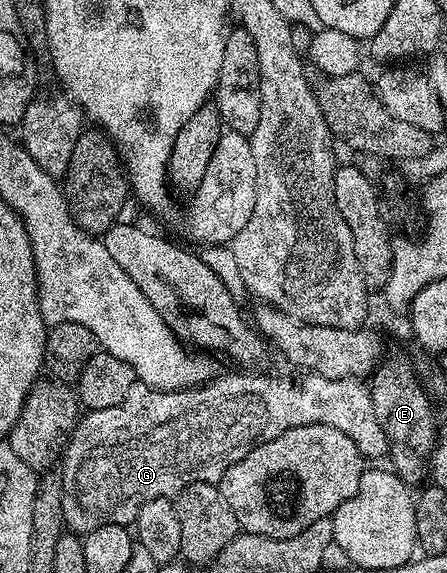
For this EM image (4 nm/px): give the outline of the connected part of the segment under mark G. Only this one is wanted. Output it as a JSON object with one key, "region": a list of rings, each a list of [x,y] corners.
{"region":[[[220,374],[209,380],[207,384],[194,388],[180,388],[177,392],[163,392],[157,388],[148,388],[145,384],[138,382],[118,406],[110,406],[106,410],[98,410],[97,412],[89,411],[87,413],[88,417],[85,420],[83,417],[77,423],[72,430],[72,435],[66,441],[67,447],[69,449],[72,447],[76,452],[80,452],[85,448],[85,452],[80,452],[76,456],[77,472],[72,472],[72,464],[68,460],[61,459],[58,464],[60,481],[62,482],[62,514],[64,515],[65,525],[77,534],[87,534],[93,532],[96,527],[106,526],[107,524],[131,525],[135,521],[138,510],[142,510],[142,506],[146,502],[163,496],[174,498],[186,485],[194,482],[216,484],[222,478],[222,474],[226,474],[226,470],[230,466],[234,466],[234,462],[242,462],[242,458],[246,458],[246,454],[250,454],[250,450],[254,450],[261,440],[278,438],[278,434],[282,434],[288,428],[293,428],[294,426],[310,426],[311,424],[334,426],[334,430],[342,430],[342,434],[350,434],[350,438],[353,439],[359,452],[368,460],[378,458],[389,451],[385,431],[382,430],[382,426],[378,423],[378,418],[375,417],[371,389],[361,379],[357,377],[322,378],[311,374],[304,374],[301,377],[297,384],[291,384],[290,381],[279,380],[276,376],[223,376],[223,374]]]}

